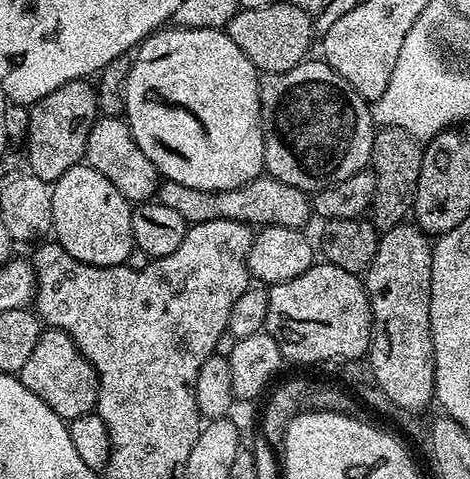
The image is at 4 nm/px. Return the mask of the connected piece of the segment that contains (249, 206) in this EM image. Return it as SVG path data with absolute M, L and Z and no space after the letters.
M270 175L257 176L249 183L229 191L201 191L197 187L185 187L185 183L164 180L159 186L157 200L172 211L177 211L177 215L181 215L188 226L209 223L213 219L229 219L244 221L252 227L284 225L290 229L303 229L306 221L313 217L311 197L308 194Z

